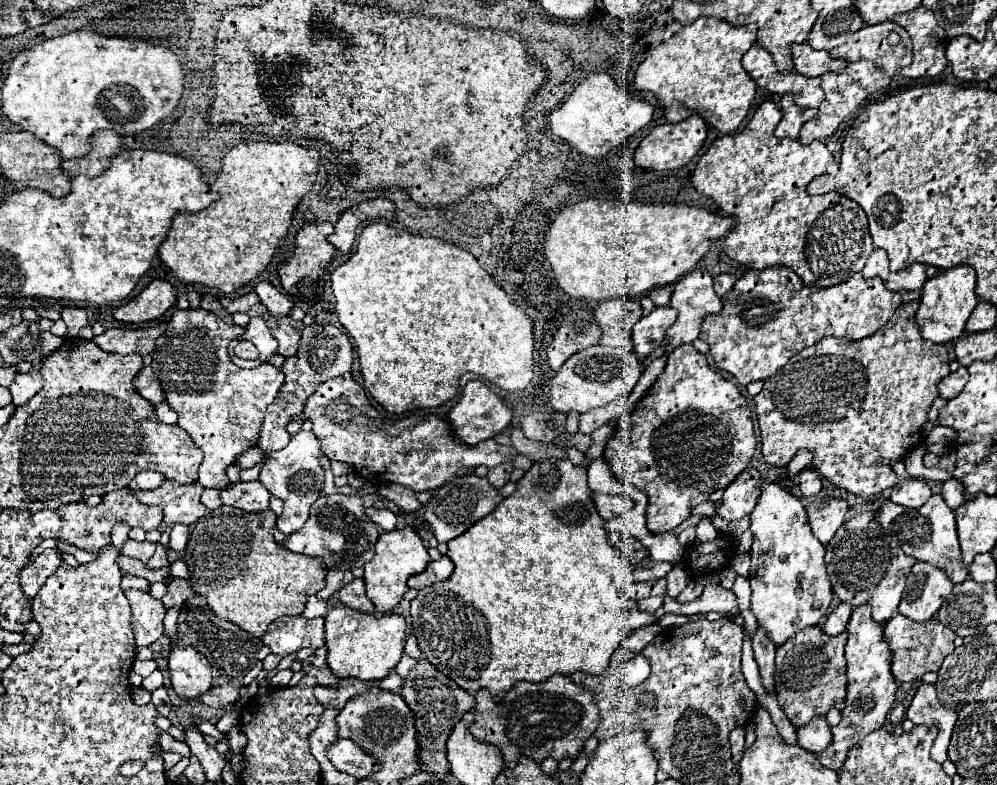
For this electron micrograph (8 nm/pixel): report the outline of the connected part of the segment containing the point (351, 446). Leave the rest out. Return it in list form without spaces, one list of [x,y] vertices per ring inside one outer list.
[[[338,377],[338,379],[322,383],[318,391],[306,401],[304,417],[312,421],[314,425],[312,431],[318,437],[320,449],[328,455],[328,459],[344,461],[352,465],[366,481],[374,481],[376,487],[386,485],[386,483],[400,483],[414,491],[434,491],[442,487],[450,477],[454,477],[460,469],[478,467],[478,465],[496,467],[500,463],[512,461],[518,455],[514,447],[498,445],[494,439],[486,439],[474,447],[462,445],[452,435],[450,425],[436,415],[406,415],[400,419],[396,415],[384,413],[378,405],[374,407],[366,389],[360,383],[356,383],[352,377]]]

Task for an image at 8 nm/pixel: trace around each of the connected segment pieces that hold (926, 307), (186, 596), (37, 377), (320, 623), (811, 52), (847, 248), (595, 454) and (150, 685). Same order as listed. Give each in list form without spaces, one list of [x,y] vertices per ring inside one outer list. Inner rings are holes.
[[[958,265],[946,271],[938,271],[932,279],[928,279],[926,285],[922,287],[920,307],[916,313],[916,323],[920,325],[922,337],[932,343],[956,341],[962,335],[970,313],[978,305],[974,289],[976,289],[976,271],[968,265]]]
[[[172,579],[168,583],[168,593],[162,599],[164,609],[182,609],[186,605],[186,601],[190,601],[194,595],[196,593],[194,593],[194,589],[190,587],[188,581],[184,581],[184,579]]]
[[[32,363],[32,369],[28,373],[18,373],[12,381],[12,385],[8,387],[12,397],[14,397],[14,405],[22,405],[26,403],[34,393],[38,393],[38,389],[44,385],[42,375],[38,371],[38,363]]]
[[[284,615],[268,627],[266,635],[262,637],[262,643],[280,657],[296,653],[302,647],[318,649],[324,645],[324,619]]]
[[[808,43],[792,45],[794,69],[806,77],[822,77],[824,73],[840,73],[844,69],[844,61],[832,59],[826,51],[816,51]]]
[[[772,101],[762,103],[756,109],[750,123],[746,125],[746,129],[734,135],[724,135],[710,145],[710,149],[700,157],[694,169],[692,183],[696,191],[712,197],[720,205],[720,209],[736,221],[734,229],[724,241],[724,251],[730,259],[758,271],[780,263],[784,267],[794,269],[806,287],[832,287],[842,281],[848,281],[854,273],[862,271],[866,259],[874,251],[866,213],[858,203],[856,205],[824,205],[824,211],[822,211],[824,237],[804,235],[816,227],[814,221],[820,221],[816,219],[816,213],[812,213],[814,209],[810,209],[812,197],[806,193],[806,185],[817,176],[835,174],[839,170],[839,165],[834,161],[832,153],[826,149],[826,143],[822,141],[802,145],[796,139],[778,139],[774,135],[778,121],[780,121],[780,109]],[[836,207],[838,207],[840,221],[834,219]]]
[[[608,423],[602,425],[602,427],[598,427],[596,431],[592,431],[592,447],[590,447],[590,451],[586,453],[586,463],[590,463],[592,459],[602,457],[604,445],[608,443],[608,439],[610,439],[612,433],[614,433],[614,427],[608,425]]]
[[[156,669],[150,677],[146,677],[144,681],[142,681],[142,689],[146,689],[146,691],[154,691],[154,689],[158,689],[158,687],[162,687],[162,673]]]

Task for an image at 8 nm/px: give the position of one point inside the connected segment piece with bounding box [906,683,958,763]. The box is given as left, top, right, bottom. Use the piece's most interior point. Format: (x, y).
(924, 710)

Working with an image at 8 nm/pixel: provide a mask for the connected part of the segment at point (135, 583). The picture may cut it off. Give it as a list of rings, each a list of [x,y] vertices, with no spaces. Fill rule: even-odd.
[[[126,575],[122,577],[122,589],[146,589],[150,583],[142,577],[132,577],[132,575]]]

